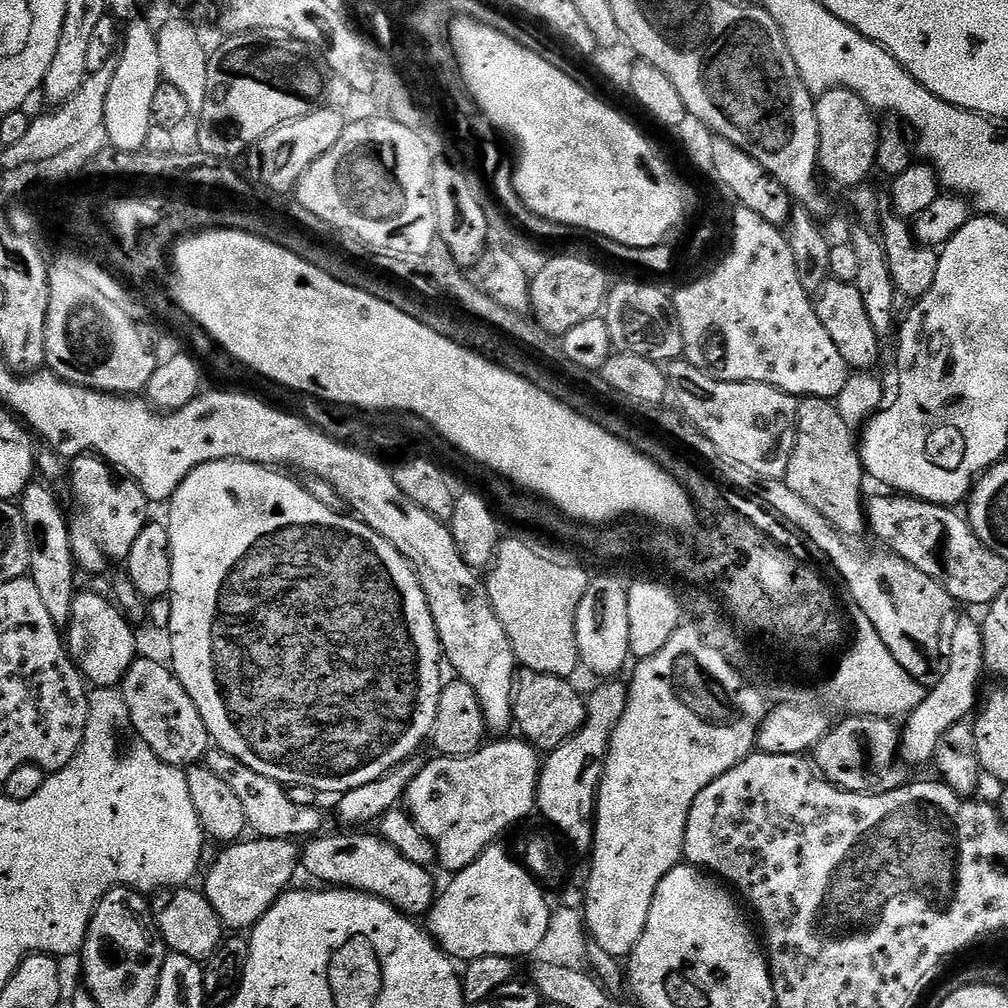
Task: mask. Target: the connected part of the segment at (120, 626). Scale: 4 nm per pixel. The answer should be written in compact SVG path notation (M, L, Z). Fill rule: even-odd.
M81 591L74 602L72 617L66 629L68 655L80 669L85 681L97 688L123 685L125 674L138 658L133 625L109 597L108 600L96 592Z

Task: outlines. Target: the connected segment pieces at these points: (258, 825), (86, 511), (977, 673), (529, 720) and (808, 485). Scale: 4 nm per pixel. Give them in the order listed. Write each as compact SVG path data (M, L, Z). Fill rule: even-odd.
M212 746L202 763L234 789L234 794L246 809L248 827L257 837L265 840L286 840L296 836L311 838L321 831L319 807L298 806L298 802L290 802L285 785L266 778L266 774L258 774L258 770L250 770L250 766L246 766L246 762L238 762L234 754L226 754L226 750Z
M95 454L77 456L71 461L67 483L72 483L76 513L71 513L72 549L77 565L88 572L104 572L108 560L127 561L138 534L150 523L150 502L131 478L117 482L113 469Z
M961 616L953 623L948 638L946 663L939 679L927 691L926 698L907 717L907 726L901 735L901 759L907 765L924 764L935 759L938 742L946 730L963 723L978 704L976 696L980 678L985 673L984 634L981 623L976 619Z
M521 671L516 678L516 694L512 697L512 718L519 735L533 748L547 754L570 739L584 725L588 713L585 697L580 697L571 679L547 676L541 672Z
M805 396L799 401L798 426L794 454L790 454L790 466L782 477L794 494L806 498L820 514L849 538L860 538L869 531L866 511L864 463L860 460L857 433L831 400L820 396Z

